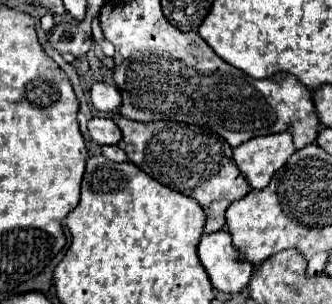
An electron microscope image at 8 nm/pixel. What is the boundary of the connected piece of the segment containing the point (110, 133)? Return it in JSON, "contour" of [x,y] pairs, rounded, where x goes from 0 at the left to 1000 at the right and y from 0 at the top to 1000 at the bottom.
{"contour":[[[280,385],[268,405],[268,444],[292,477],[352,477],[364,457],[358,418],[328,385]]]}

